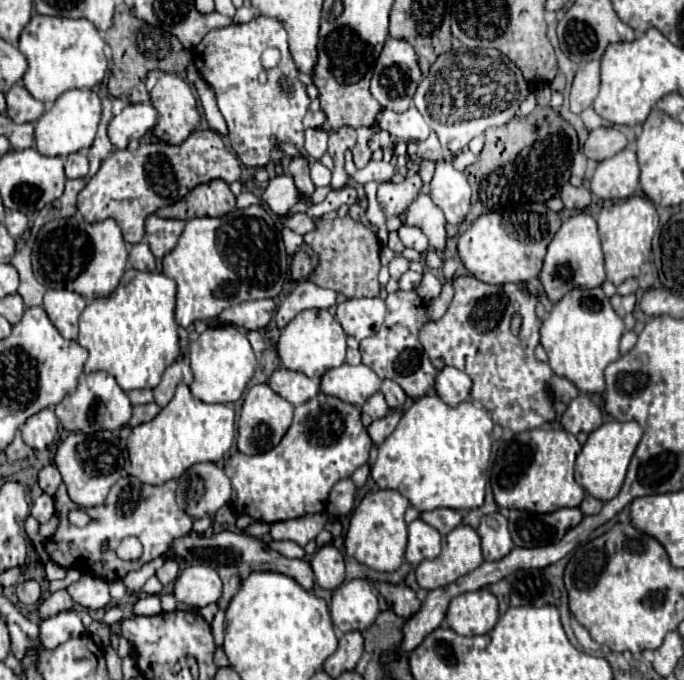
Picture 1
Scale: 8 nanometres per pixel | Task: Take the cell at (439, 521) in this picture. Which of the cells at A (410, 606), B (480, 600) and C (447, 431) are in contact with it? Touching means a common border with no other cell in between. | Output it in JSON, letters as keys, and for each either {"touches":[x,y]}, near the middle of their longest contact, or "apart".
{"A":"apart","B":"apart","C":{"touches":[443,508]}}

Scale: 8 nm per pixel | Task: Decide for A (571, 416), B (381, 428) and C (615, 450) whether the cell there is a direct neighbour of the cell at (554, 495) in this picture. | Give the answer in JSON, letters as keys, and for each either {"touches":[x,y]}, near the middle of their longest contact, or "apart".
{"A":{"touches":[567,430]},"B":"apart","C":{"touches":[574,471]}}

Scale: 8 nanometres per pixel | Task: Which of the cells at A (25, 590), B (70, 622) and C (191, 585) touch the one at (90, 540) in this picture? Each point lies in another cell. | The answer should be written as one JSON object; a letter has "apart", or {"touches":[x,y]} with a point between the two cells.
{"A":"apart","B":"apart","C":"apart"}

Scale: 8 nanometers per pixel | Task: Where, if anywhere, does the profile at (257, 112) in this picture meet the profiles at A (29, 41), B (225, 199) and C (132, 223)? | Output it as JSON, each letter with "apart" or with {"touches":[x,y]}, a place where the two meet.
{"A":"apart","B":"apart","C":{"touches":[236,155]}}

